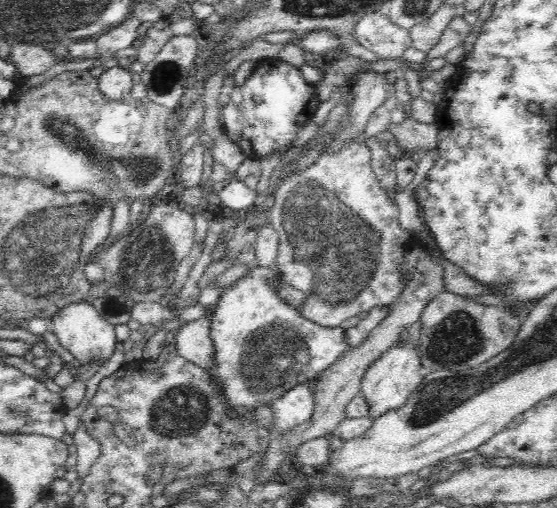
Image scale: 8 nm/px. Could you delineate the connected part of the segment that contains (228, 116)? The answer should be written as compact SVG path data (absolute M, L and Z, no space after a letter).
M277 57L259 59L241 88L241 110L233 101L229 101L221 110L221 116L226 138L239 146L243 155L250 159L260 160L289 150L297 138L297 132L312 120L320 104L315 84L305 81L299 67Z

